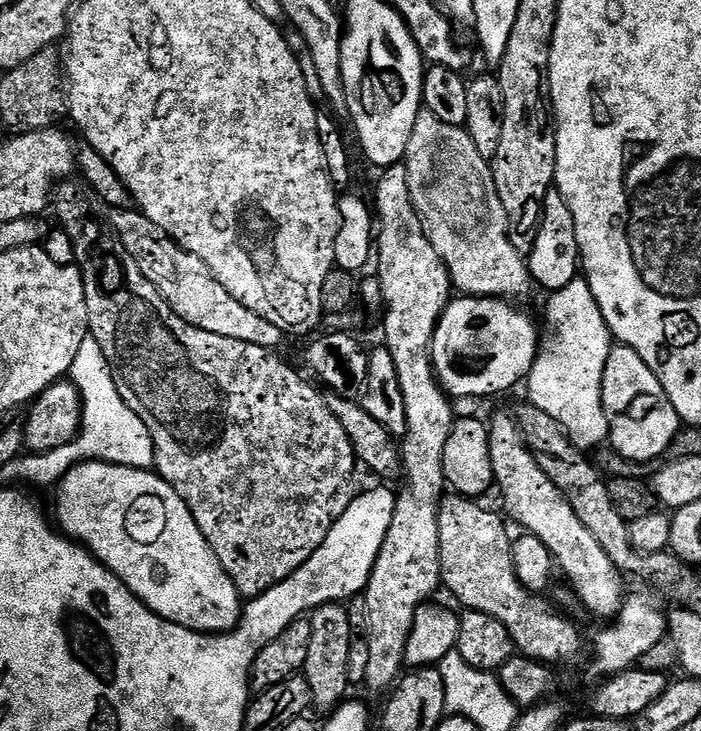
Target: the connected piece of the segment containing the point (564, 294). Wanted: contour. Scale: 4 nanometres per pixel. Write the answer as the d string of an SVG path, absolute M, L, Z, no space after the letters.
M577 278L570 286L562 286L562 290L551 293L548 299L548 328L552 337L536 354L536 361L526 377L528 384L527 403L538 410L550 414L554 422L564 428L564 433L572 440L572 445L581 450L599 449L600 443L608 440L608 419L602 406L602 374L606 370L606 362L614 347L614 337L608 328L606 318L602 318L602 310L598 310L598 302L590 290L588 281Z

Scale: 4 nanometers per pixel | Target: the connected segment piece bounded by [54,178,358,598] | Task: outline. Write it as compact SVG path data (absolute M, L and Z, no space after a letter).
M69 178L55 185L54 212L56 208L56 216L60 219L59 227L71 238L77 261L104 260L96 269L87 267L83 269L88 331L96 339L98 346L102 346L102 354L106 354L114 386L118 394L122 394L122 402L126 402L126 406L130 406L130 410L134 410L134 414L138 414L138 418L146 422L146 430L150 430L156 455L155 471L166 483L174 486L182 502L186 502L198 530L202 530L206 542L210 542L214 554L218 554L218 562L222 562L226 574L230 574L241 597L261 596L266 590L278 586L278 582L290 578L290 574L294 574L298 566L308 561L310 554L314 554L314 550L318 550L318 546L326 542L326 534L330 534L334 522L338 522L338 518L342 518L342 514L350 506L354 495L352 475L355 474L356 468L358 469L358 461L350 446L350 438L346 438L342 422L338 422L338 418L330 414L330 406L326 406L324 396L316 393L290 365L283 364L273 349L250 346L250 342L238 342L238 338L222 338L222 334L209 334L207 330L198 330L198 326L190 326L185 320L178 318L178 314L170 310L162 294L158 294L158 290L142 274L138 262L134 262L134 258L122 246L122 242L109 231L105 221L103 224L92 213L93 197L86 191L85 185L80 182L75 184L74 181L75 179Z

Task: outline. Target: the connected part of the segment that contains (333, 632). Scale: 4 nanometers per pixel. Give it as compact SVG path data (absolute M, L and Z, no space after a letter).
M343 603L324 604L311 613L310 650L306 654L306 666L302 675L310 682L312 703L318 709L335 710L349 695L348 671L350 670L350 646L352 627L347 607Z

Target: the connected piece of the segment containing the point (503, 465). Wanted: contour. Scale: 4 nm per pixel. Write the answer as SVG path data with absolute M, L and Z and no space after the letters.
M511 411L498 413L488 424L488 437L494 484L498 492L500 488L500 496L504 499L503 511L509 517L512 515L524 527L521 529L527 535L538 538L542 546L550 550L555 567L564 571L577 596L594 615L619 617L626 599L625 577L614 566L614 562L610 562L606 550L598 546L598 538L594 538L586 526L582 526L578 514L574 514L574 506L570 506L562 490L558 490L558 486L546 478L542 466L538 466L534 454L528 449L524 429L515 415Z

